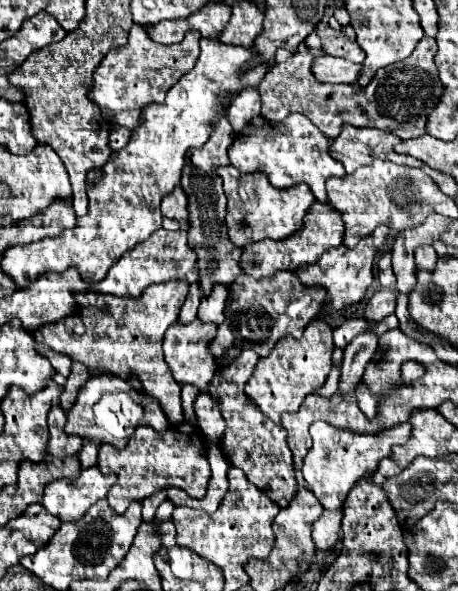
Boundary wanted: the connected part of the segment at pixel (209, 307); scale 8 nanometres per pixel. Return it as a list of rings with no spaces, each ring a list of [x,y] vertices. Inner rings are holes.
[[[217,286],[217,290],[213,290],[213,294],[209,298],[201,300],[199,320],[219,324],[221,318],[223,318],[221,310],[225,308],[225,298],[229,298],[229,290],[225,286]]]

